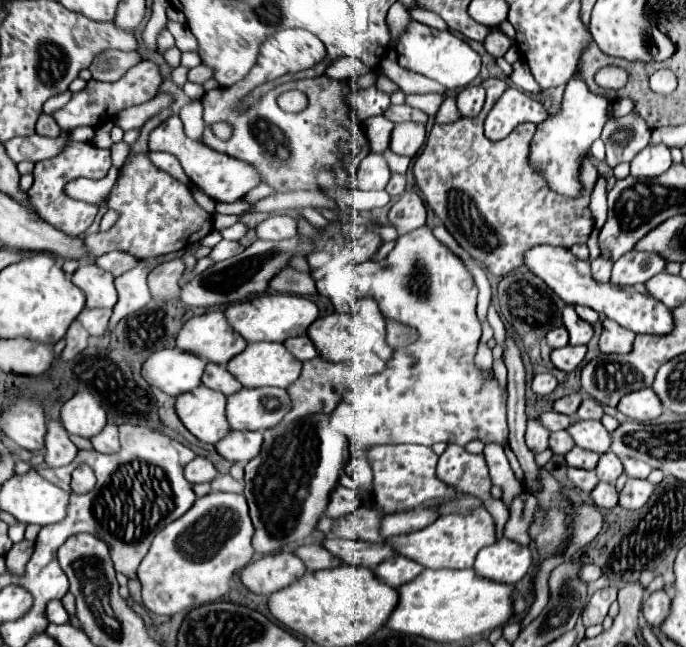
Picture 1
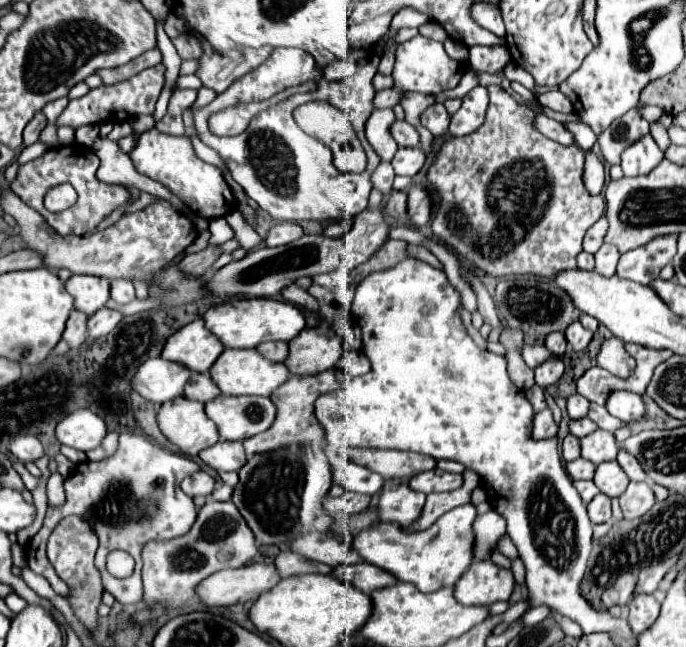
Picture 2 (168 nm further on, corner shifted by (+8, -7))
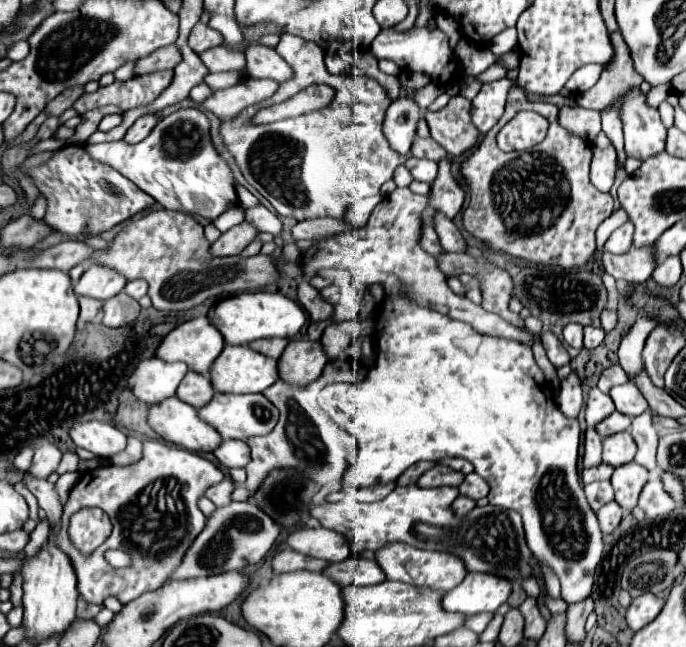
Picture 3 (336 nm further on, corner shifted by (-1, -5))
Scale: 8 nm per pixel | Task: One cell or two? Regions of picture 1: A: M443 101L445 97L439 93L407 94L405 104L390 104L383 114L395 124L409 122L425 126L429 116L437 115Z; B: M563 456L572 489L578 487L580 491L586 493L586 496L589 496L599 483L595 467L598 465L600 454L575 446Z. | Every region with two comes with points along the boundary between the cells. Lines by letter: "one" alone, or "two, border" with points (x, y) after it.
A: two, border (404, 104), (419, 108), (428, 116)
B: two, border (567, 466), (581, 468), (594, 470)

